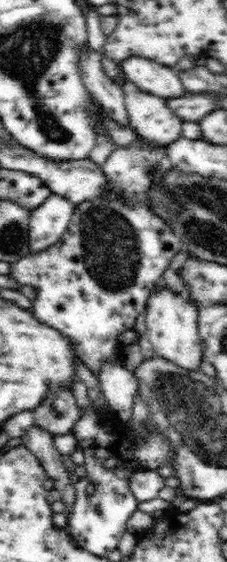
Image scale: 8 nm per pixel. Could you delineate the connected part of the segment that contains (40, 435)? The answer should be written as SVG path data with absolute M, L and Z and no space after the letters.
M33 424L24 431L21 443L31 450L45 468L47 475L54 480L54 489L60 491L61 501L66 505L65 515L68 517L75 501L75 487L61 462L61 453L55 447L53 434Z

